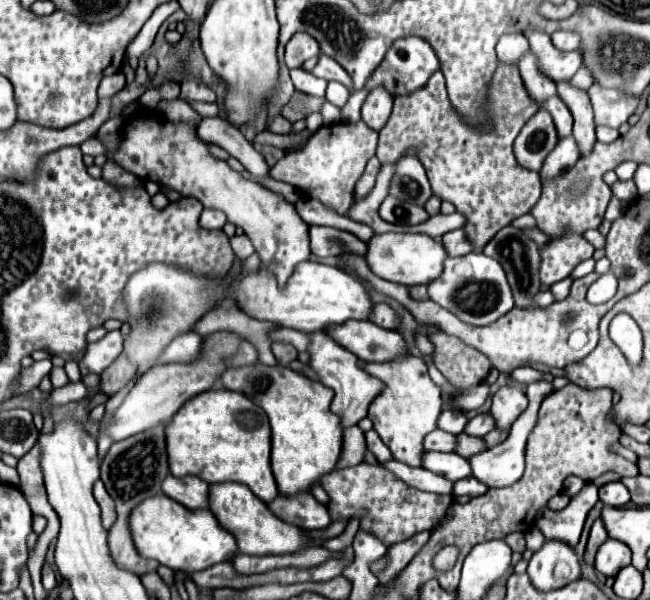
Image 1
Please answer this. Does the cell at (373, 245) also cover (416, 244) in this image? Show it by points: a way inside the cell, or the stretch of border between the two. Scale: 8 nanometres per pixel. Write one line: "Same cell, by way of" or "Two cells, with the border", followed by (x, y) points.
Same cell, by way of (395, 246)

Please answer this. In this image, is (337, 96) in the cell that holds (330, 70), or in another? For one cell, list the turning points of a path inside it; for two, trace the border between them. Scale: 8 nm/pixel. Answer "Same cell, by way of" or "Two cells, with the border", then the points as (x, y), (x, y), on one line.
Two cells, with the border (328, 81), (340, 82), (341, 84), (343, 84), (343, 86), (346, 86), (350, 91), (352, 91)

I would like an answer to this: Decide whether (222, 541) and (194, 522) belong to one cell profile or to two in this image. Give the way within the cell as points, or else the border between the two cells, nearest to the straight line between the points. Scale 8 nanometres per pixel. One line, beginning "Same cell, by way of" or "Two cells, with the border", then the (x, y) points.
Same cell, by way of (210, 529)

